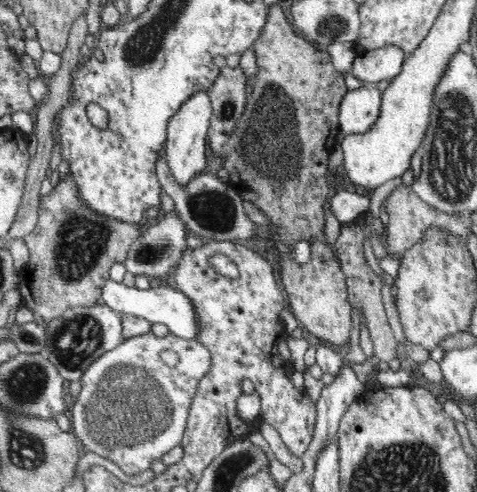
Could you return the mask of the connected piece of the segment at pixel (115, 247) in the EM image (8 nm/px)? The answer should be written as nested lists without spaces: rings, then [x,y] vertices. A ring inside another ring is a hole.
[[[73,176],[69,178],[67,184],[59,182],[53,194],[49,194],[47,198],[41,198],[39,228],[25,238],[31,250],[31,262],[29,262],[29,268],[23,272],[23,284],[19,286],[19,290],[23,290],[25,308],[33,312],[33,316],[37,318],[37,324],[47,326],[51,320],[61,318],[69,310],[99,306],[99,300],[103,298],[103,288],[111,278],[111,268],[115,264],[121,264],[121,266],[125,264],[127,252],[139,242],[139,238],[141,238],[141,232],[135,226],[115,222],[91,212],[79,200],[79,192]]]

